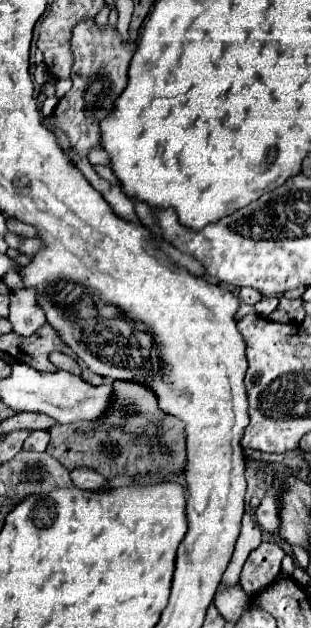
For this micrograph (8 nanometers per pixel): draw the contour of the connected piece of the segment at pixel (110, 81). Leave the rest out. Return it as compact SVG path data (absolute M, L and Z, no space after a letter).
M84 21L78 27L74 27L72 33L72 51L74 51L74 67L72 67L72 89L58 101L54 113L48 121L44 121L44 127L52 131L60 129L66 133L70 141L70 149L82 157L88 157L88 153L94 147L100 147L100 121L104 121L112 109L116 99L120 97L122 89L128 81L128 65L132 59L136 45L122 41L116 29L106 27L100 29L94 21Z

